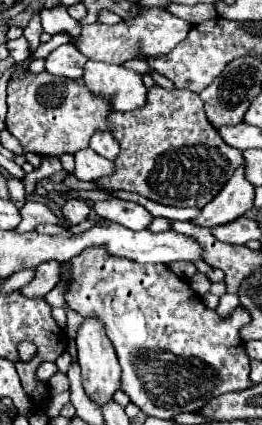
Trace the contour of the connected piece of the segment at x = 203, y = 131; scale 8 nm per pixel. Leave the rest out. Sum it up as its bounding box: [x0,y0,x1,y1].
[95,84,243,208]

